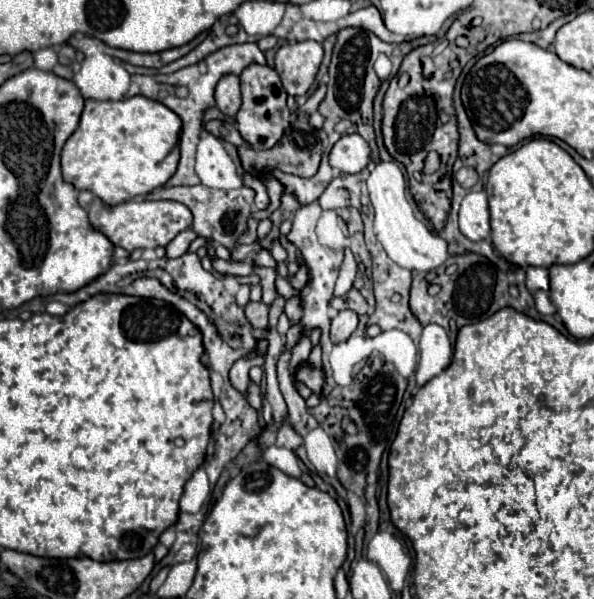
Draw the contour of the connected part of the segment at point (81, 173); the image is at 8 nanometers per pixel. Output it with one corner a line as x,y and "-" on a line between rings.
133,96
119,102
87,100
79,128
61,152
63,178
77,190
89,190
105,204
117,206
163,186
177,170
181,118
165,104

